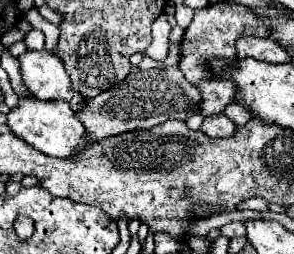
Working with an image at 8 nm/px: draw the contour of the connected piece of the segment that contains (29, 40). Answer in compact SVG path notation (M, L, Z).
M32 29L24 41L26 41L28 49L44 49L44 33L38 29Z

